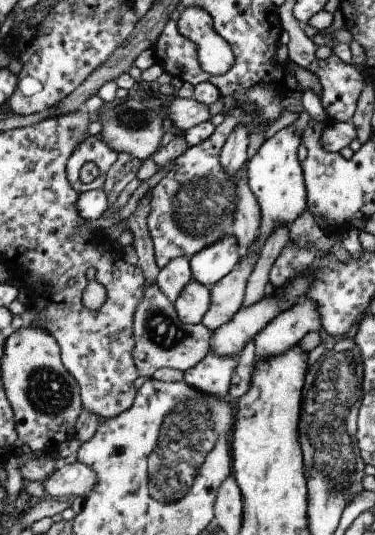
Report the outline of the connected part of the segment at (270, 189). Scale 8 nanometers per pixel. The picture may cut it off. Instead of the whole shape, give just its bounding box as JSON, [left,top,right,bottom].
[247,125,307,254]

